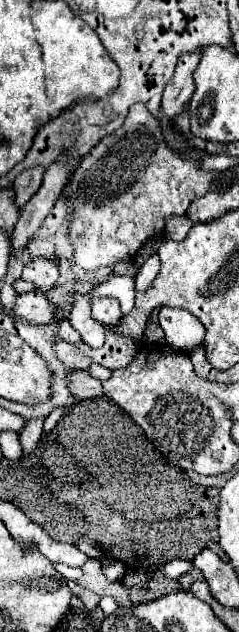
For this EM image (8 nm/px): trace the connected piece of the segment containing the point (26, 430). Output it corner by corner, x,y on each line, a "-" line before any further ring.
35,418
31,422
25,422
25,426
21,430
21,444
23,444
25,456
29,456
37,448
37,442
43,434
43,422
45,422
45,418

